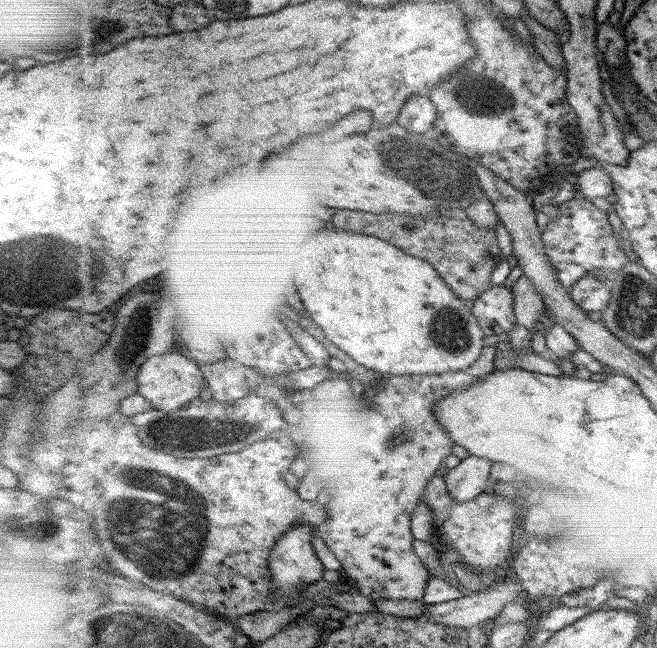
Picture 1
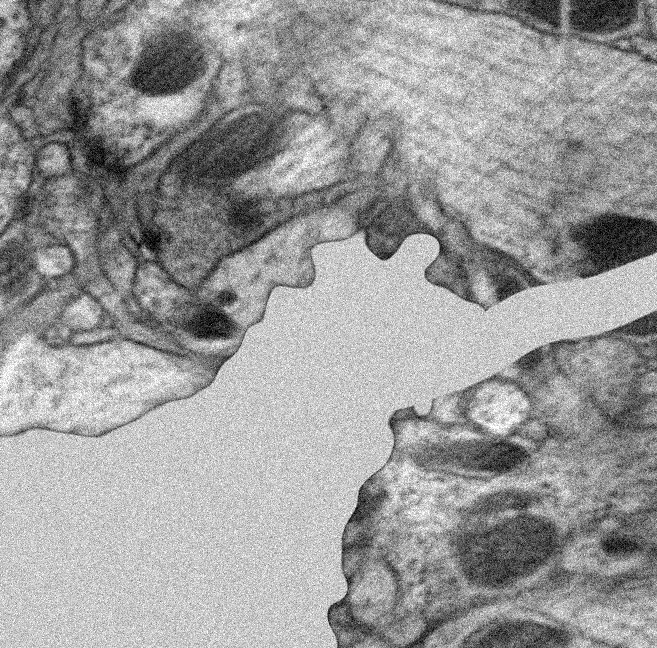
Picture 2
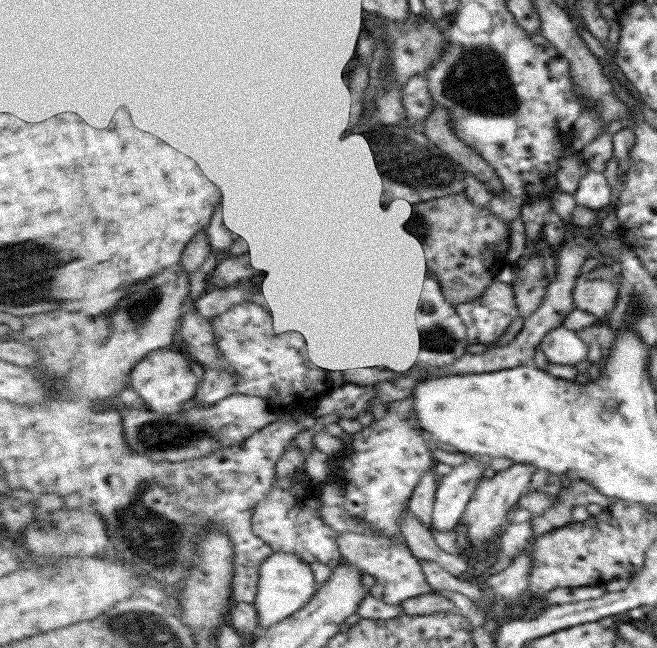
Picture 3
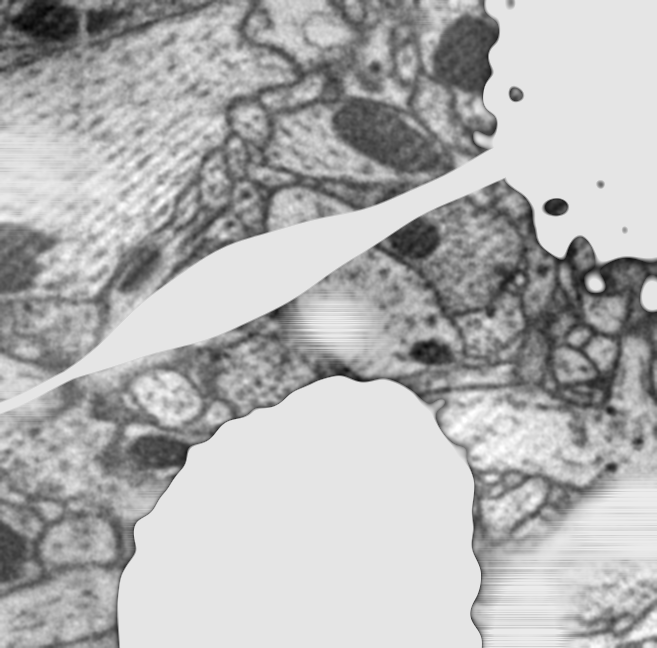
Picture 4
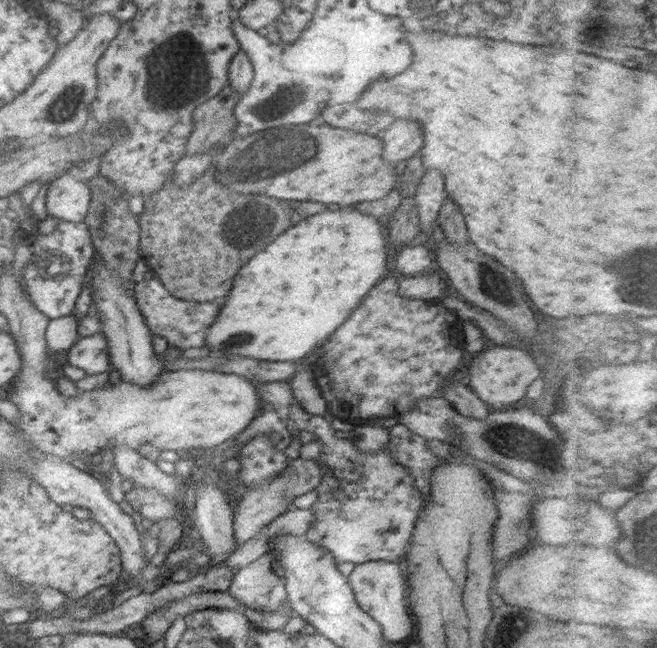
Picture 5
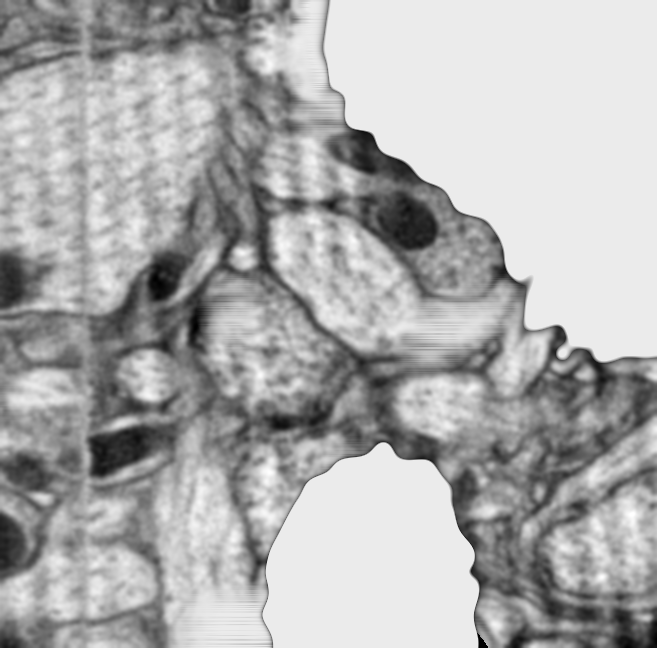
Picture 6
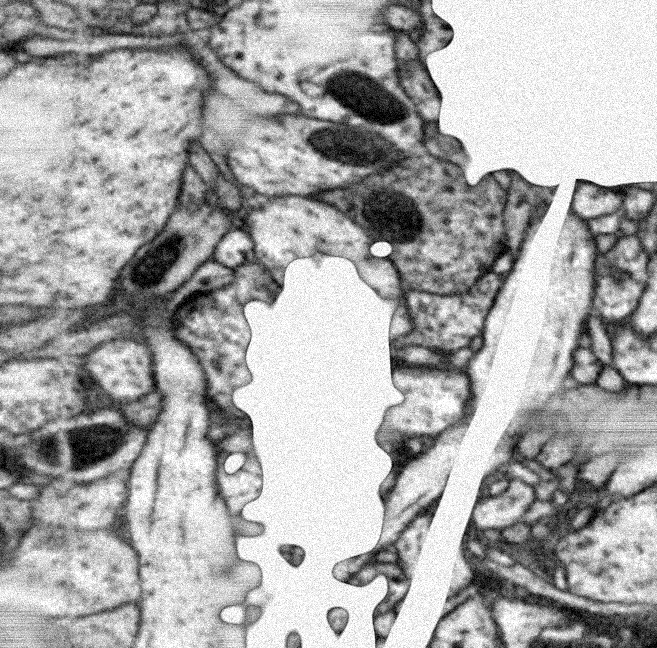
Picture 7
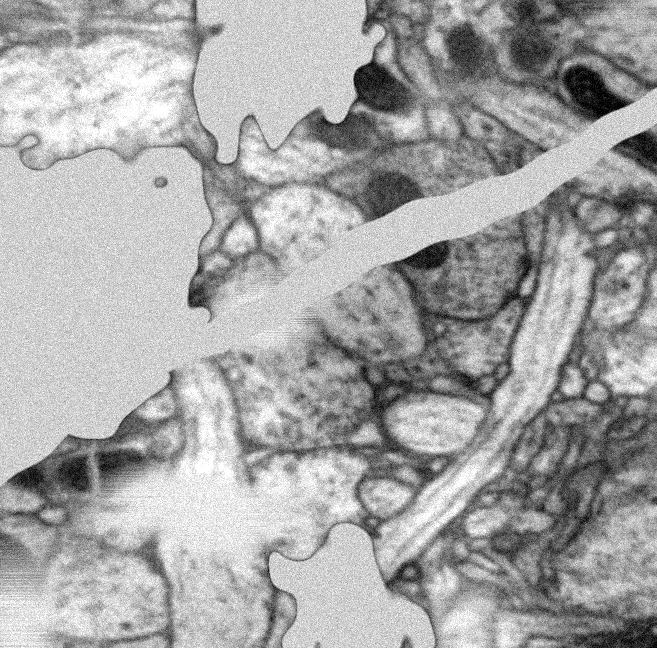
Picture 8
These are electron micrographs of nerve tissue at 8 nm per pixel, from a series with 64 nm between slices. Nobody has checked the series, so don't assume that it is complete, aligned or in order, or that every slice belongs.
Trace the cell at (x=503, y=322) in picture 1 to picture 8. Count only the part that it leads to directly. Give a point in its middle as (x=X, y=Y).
(x=465, y=350)

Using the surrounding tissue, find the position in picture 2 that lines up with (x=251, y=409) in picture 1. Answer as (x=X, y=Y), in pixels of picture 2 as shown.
(x=412, y=430)

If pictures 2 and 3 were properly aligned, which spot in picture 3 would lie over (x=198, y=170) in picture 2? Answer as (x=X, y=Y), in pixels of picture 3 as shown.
(x=453, y=186)

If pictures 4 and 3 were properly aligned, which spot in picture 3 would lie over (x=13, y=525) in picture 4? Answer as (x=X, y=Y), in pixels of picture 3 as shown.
(x=8, y=513)

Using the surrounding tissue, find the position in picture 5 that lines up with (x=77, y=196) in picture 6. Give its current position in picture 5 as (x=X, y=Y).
(x=579, y=196)

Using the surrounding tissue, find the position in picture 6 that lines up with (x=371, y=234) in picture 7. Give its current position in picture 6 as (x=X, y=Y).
(x=385, y=238)

